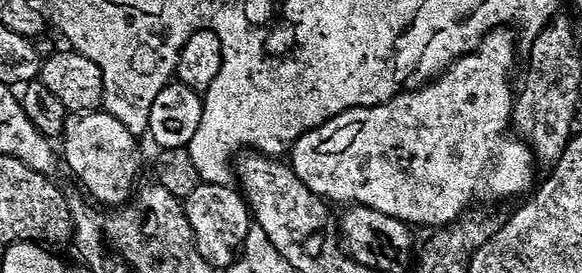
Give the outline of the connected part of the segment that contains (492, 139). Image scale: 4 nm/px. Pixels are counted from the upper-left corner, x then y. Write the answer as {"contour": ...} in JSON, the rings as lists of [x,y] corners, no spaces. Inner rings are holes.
{"contour":[[[508,28],[491,30],[490,33],[484,36],[483,42],[475,50],[471,50],[468,54],[464,54],[461,58],[451,62],[439,76],[431,79],[427,84],[417,85],[415,87],[417,90],[412,90],[413,88],[405,89],[403,92],[395,94],[389,102],[383,102],[377,106],[350,106],[347,110],[343,110],[341,114],[325,119],[320,126],[303,131],[290,147],[292,170],[300,177],[302,184],[306,184],[306,188],[310,188],[329,203],[342,202],[341,204],[368,205],[370,208],[384,212],[390,217],[396,217],[398,220],[411,224],[416,228],[417,226],[439,228],[447,226],[450,222],[455,222],[457,218],[463,215],[465,210],[473,205],[472,197],[475,196],[476,189],[479,186],[485,186],[496,198],[512,198],[515,194],[520,194],[519,196],[527,195],[534,186],[534,181],[532,182],[532,166],[534,170],[532,150],[527,142],[509,133],[514,86],[512,90],[512,82],[508,79],[508,69],[516,62],[517,42],[514,34],[514,39],[512,39],[511,33],[513,34],[513,31]]]}

